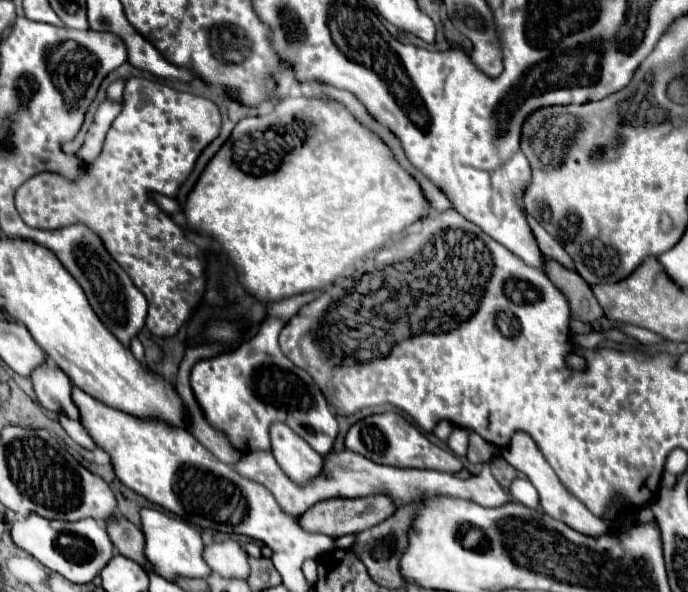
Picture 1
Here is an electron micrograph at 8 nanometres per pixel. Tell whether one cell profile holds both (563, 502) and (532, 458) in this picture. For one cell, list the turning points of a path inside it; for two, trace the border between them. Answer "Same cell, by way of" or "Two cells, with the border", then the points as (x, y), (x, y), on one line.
Same cell, by way of (541, 467)

